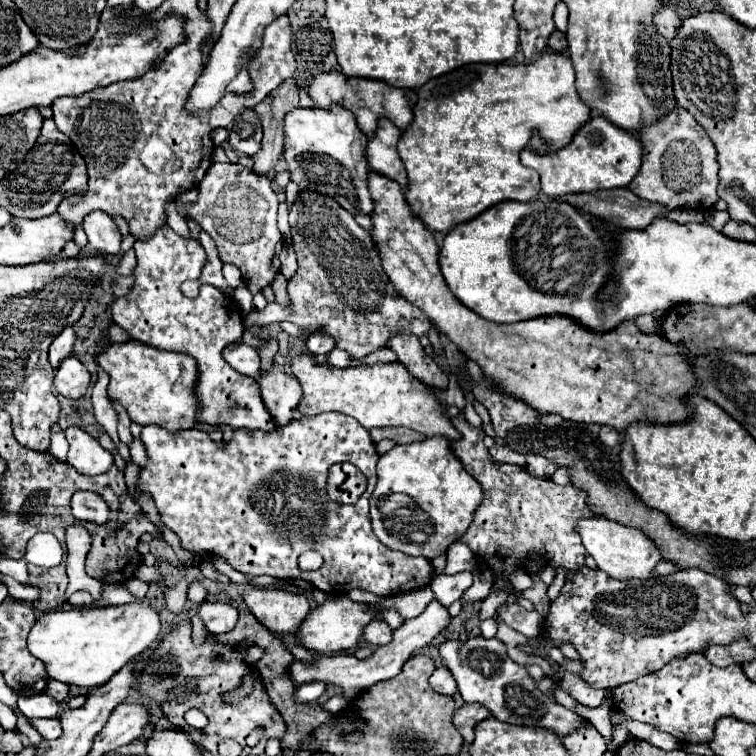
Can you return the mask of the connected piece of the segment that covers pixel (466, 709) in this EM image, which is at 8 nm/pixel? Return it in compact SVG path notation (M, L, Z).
M474 703L464 705L454 713L454 727L462 733L466 745L470 745L474 741L474 727L488 717L490 717L490 711L482 705L474 705Z

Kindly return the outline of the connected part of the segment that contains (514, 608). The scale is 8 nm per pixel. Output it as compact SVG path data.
M500 605L498 619L504 621L514 631L522 633L524 637L538 637L542 633L542 615L530 615L530 611L522 609L520 605Z

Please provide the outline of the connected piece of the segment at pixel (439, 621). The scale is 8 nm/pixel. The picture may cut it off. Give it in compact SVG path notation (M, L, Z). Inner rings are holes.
M432 601L426 611L416 617L416 619L408 619L404 621L402 627L398 627L392 635L392 641L388 645L382 645L382 647L376 647L374 653L366 659L356 659L354 655L318 655L316 657L316 663L310 667L310 665L304 665L300 661L294 661L292 663L292 669L290 669L290 679L294 681L294 685L304 685L308 681L324 681L324 683L334 683L338 687L342 687L344 691L344 697L348 701L352 701L352 697L356 697L360 691L368 689L370 685L376 685L378 681L384 681L384 679L392 679L398 675L398 671L402 669L402 665L406 663L406 659L420 651L422 647L426 647L442 629L446 629L446 625L450 623L450 613L448 609L438 603L438 601Z

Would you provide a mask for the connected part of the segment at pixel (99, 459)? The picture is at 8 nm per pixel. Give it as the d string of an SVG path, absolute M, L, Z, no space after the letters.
M80 427L66 429L66 439L70 443L66 461L78 473L100 475L114 463L114 457L92 435L82 431Z

